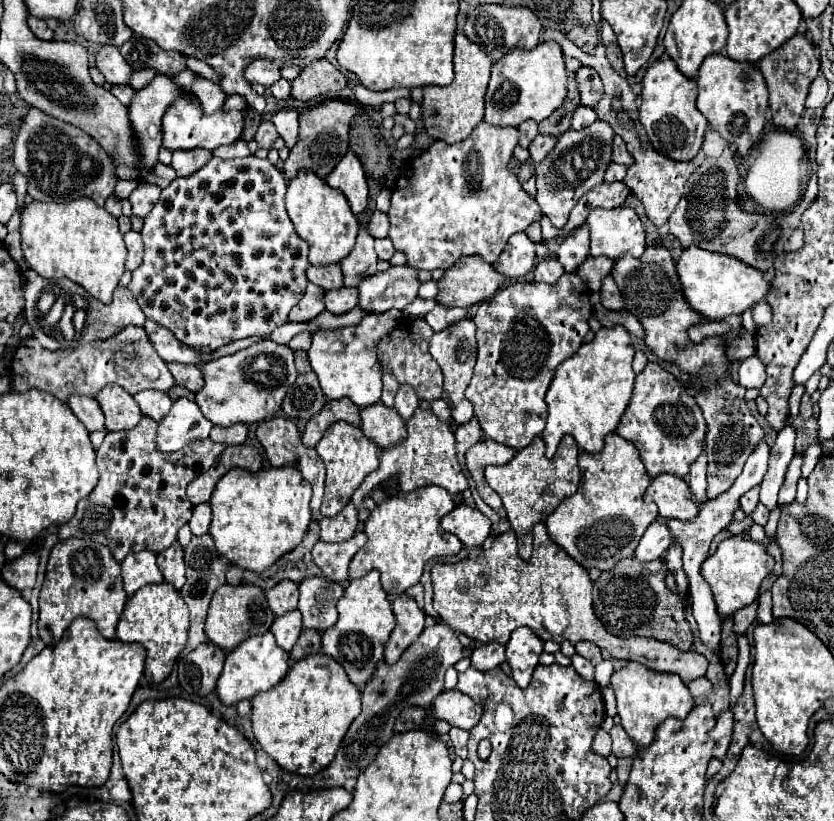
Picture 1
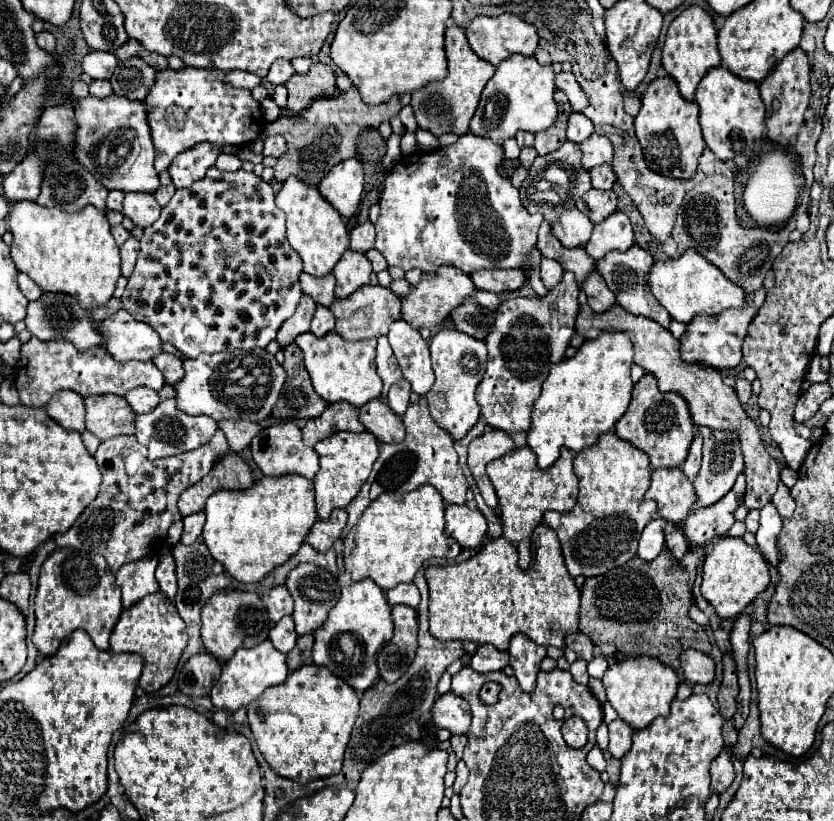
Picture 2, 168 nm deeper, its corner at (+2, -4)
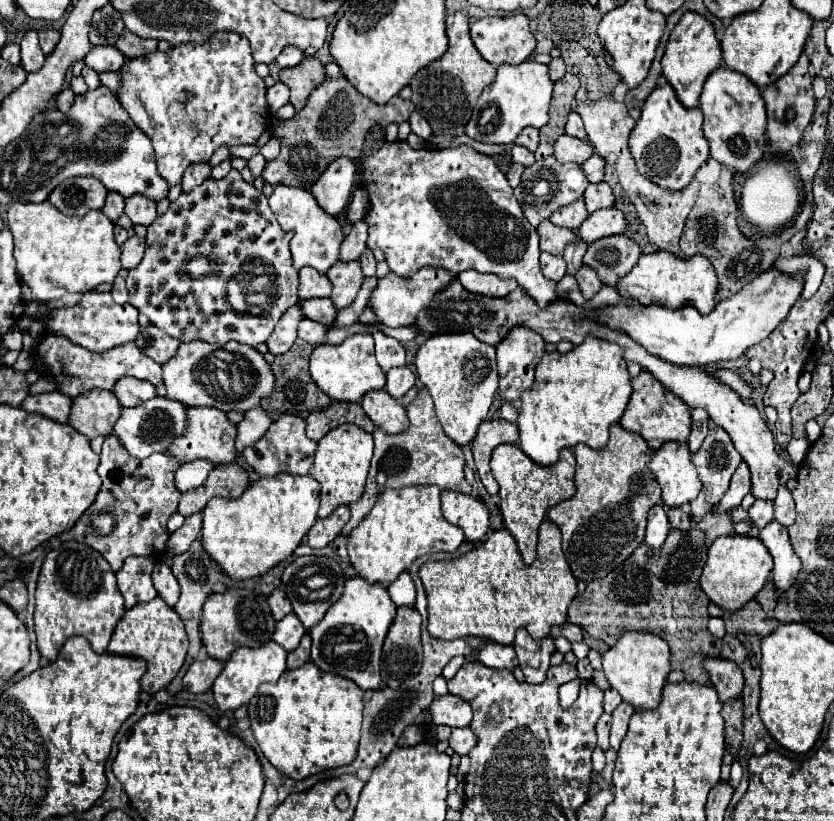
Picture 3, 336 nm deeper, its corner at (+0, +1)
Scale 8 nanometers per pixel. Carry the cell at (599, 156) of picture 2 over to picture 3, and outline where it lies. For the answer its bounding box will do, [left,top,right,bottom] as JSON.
[553,135,595,165]

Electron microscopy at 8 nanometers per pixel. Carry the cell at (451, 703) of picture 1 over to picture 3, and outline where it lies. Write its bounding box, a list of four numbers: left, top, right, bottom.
[431,695,471,727]

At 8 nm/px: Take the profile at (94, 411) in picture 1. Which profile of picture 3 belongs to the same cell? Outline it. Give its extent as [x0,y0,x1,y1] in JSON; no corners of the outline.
[21,391,73,423]

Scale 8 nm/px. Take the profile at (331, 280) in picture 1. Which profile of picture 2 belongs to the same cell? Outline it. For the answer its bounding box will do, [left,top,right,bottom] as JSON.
[301,274,335,306]

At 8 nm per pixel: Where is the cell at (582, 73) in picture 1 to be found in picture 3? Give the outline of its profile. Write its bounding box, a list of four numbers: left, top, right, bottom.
[547,59,565,81]

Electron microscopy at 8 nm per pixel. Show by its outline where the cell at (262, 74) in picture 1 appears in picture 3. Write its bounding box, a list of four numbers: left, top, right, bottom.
[277,47,305,69]

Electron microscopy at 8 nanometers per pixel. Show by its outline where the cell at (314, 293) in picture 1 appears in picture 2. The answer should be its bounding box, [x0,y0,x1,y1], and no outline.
[275,296,315,348]

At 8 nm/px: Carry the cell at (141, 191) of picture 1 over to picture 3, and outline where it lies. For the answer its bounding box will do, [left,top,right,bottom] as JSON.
[125,195,157,225]

